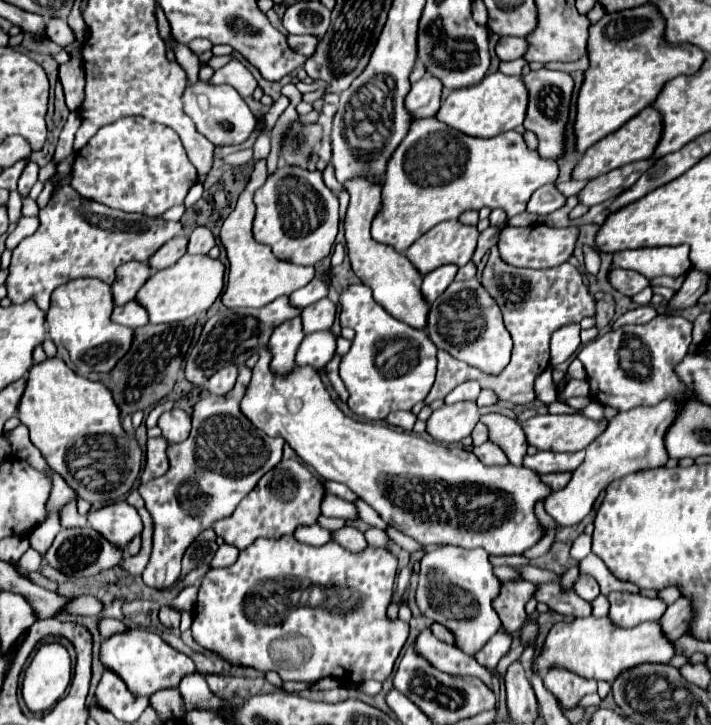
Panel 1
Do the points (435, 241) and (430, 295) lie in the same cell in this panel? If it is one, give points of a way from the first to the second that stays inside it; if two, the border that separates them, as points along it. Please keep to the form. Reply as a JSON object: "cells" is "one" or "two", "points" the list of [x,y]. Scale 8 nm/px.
{"cells":"two","points":[[423,275],[428,274],[428,272],[431,272],[432,270],[439,268],[440,266],[444,266],[444,264],[456,264],[456,266],[459,267]]}

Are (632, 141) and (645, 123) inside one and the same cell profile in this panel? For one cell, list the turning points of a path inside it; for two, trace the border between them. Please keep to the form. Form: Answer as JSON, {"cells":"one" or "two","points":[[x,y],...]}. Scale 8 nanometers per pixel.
{"cells":"one","points":[[641,136]]}

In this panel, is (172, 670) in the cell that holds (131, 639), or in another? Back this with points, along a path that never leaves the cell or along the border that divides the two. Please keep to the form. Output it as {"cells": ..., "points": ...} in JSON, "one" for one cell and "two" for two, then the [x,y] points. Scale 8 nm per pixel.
{"cells":"one","points":[[137,659],[161,674]]}

